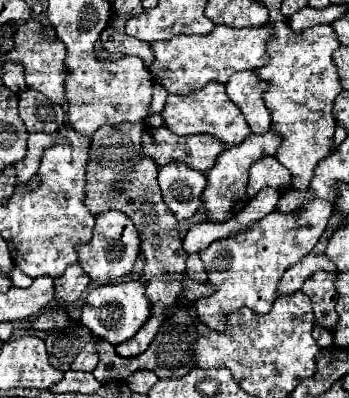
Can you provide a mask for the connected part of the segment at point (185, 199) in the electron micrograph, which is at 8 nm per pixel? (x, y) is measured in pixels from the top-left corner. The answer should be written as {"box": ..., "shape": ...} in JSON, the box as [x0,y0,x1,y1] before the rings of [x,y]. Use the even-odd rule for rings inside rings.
{"box":[158,160,206,220],"shape":[[[174,160],[158,170],[158,186],[166,206],[178,220],[192,218],[200,208],[200,196],[206,188],[206,176],[188,168],[186,162]]]}

